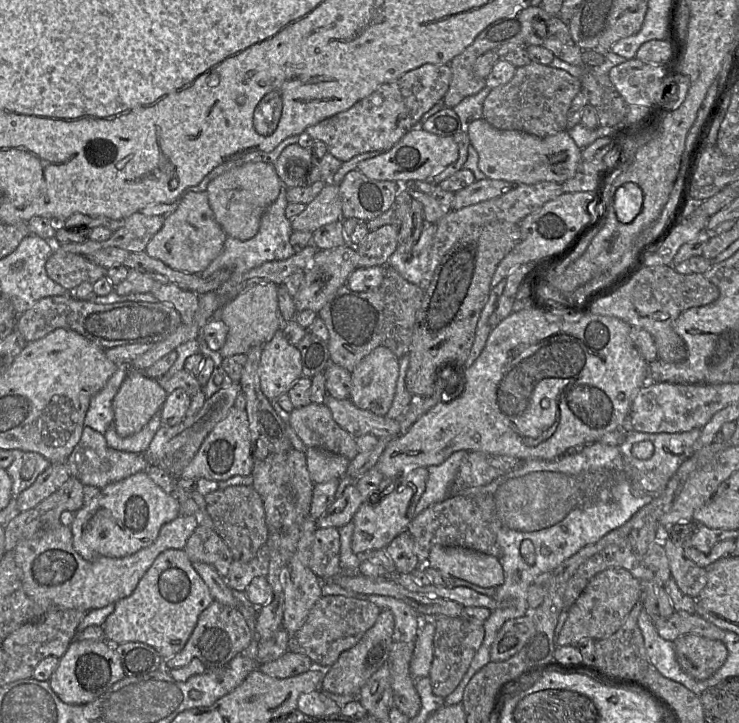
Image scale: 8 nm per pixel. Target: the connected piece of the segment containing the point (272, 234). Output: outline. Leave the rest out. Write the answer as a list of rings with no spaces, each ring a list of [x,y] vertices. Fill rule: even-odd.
[[[281,187],[275,201],[266,208],[254,237],[248,240],[239,240],[227,235],[222,252],[204,271],[199,273],[202,278],[207,278],[220,269],[231,270],[230,279],[214,292],[228,297],[230,300],[243,291],[243,282],[239,283],[243,274],[265,262],[285,260],[296,253],[290,244],[290,237],[293,232],[291,221],[285,215],[285,208],[288,203],[285,193],[287,188]]]

